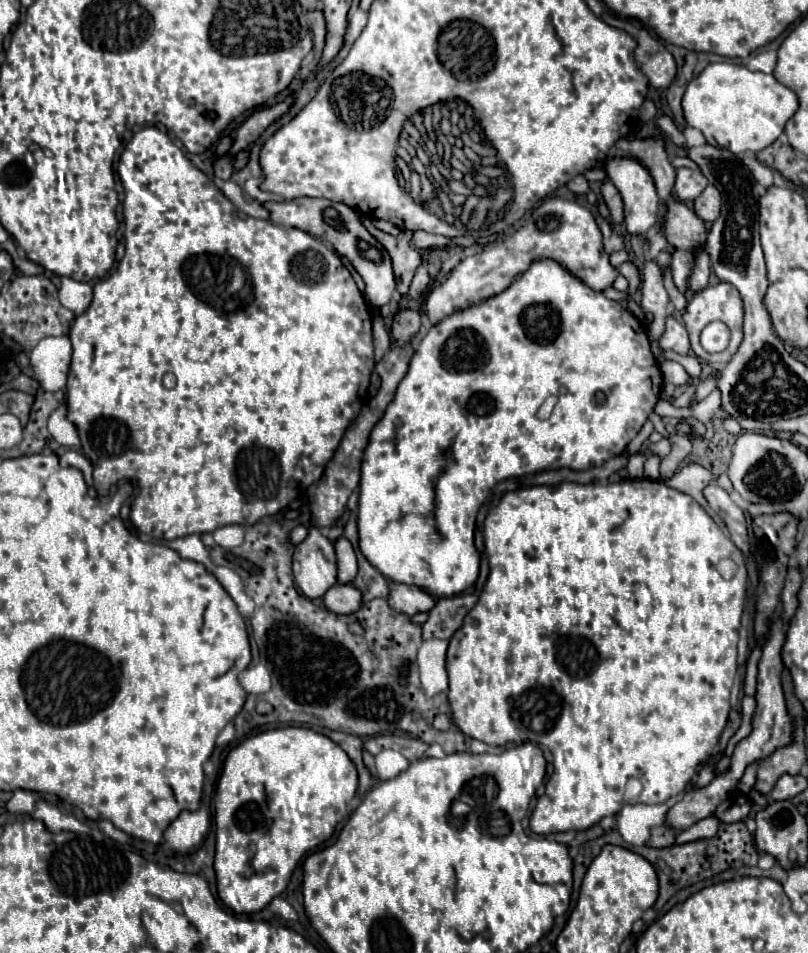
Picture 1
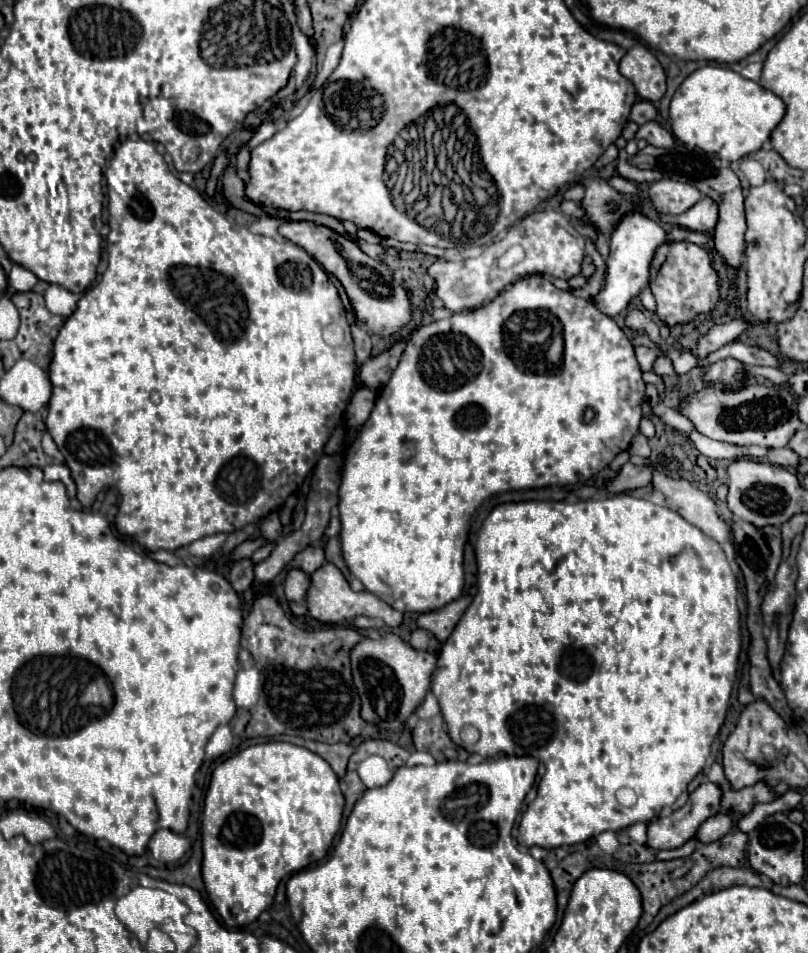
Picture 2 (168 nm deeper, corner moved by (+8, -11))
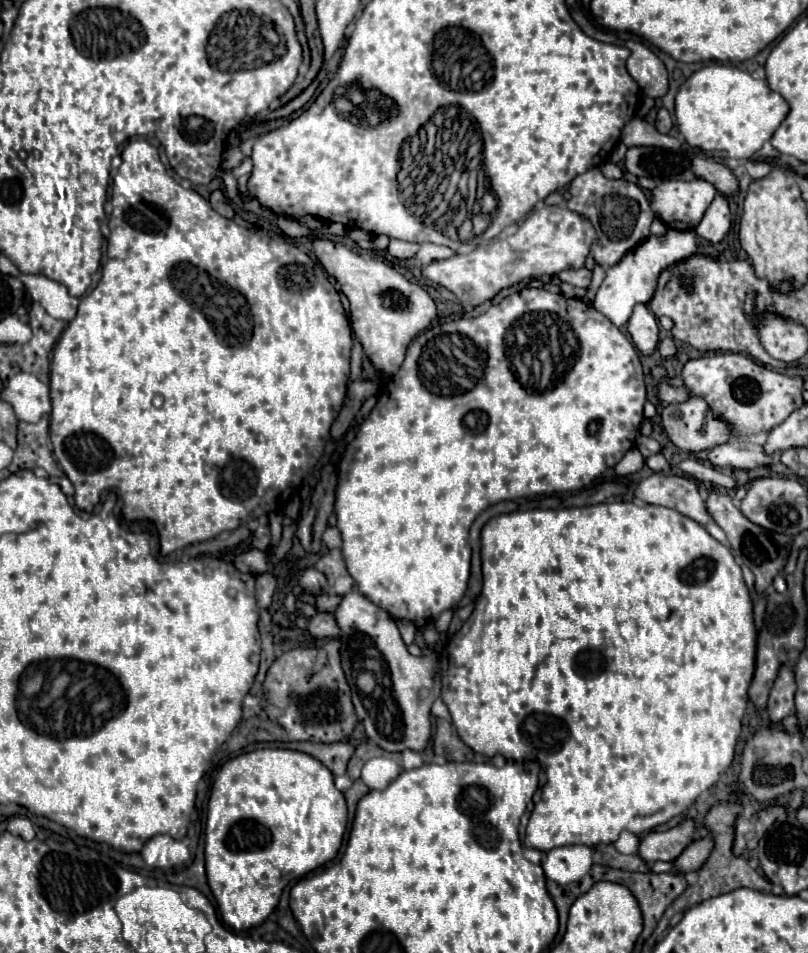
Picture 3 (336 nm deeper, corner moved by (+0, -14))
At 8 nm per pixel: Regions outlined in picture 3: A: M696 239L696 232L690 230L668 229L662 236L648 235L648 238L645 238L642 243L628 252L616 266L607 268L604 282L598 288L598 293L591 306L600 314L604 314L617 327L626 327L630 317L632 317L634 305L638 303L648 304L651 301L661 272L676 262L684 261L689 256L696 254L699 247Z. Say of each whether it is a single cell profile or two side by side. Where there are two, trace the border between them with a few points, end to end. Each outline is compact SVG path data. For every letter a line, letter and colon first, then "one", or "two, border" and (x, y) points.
A: one

